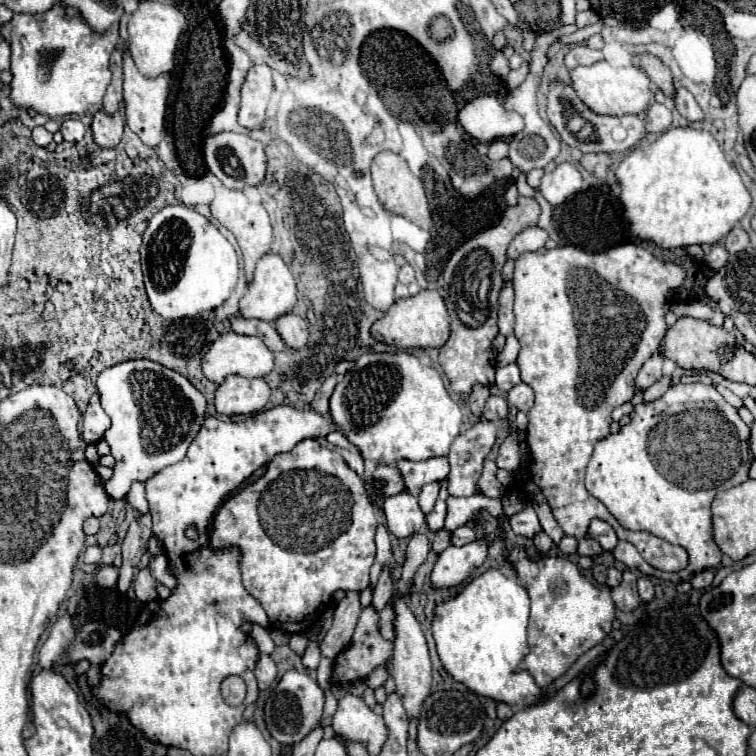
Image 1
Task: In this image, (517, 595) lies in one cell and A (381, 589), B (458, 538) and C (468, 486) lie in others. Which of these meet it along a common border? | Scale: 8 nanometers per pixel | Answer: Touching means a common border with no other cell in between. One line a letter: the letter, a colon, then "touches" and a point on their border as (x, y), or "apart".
A: apart
B: apart
C: apart

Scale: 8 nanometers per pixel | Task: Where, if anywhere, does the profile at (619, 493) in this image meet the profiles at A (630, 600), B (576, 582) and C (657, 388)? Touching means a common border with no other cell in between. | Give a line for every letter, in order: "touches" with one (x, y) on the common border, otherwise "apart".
A: touches (634, 570)
B: apart
C: touches (659, 396)

